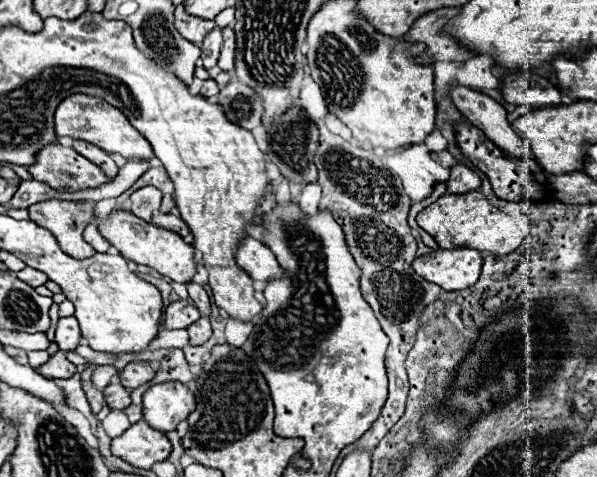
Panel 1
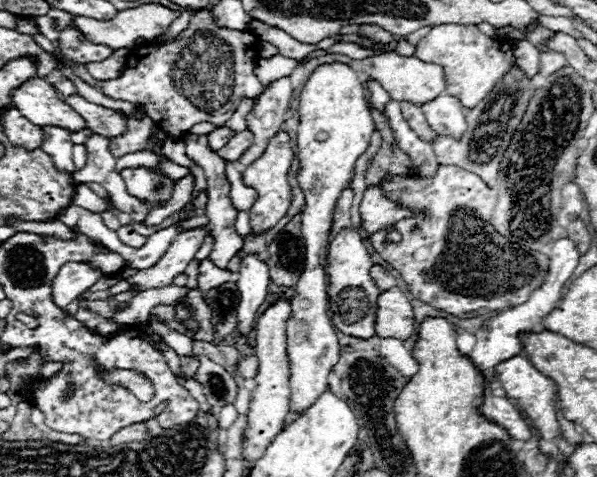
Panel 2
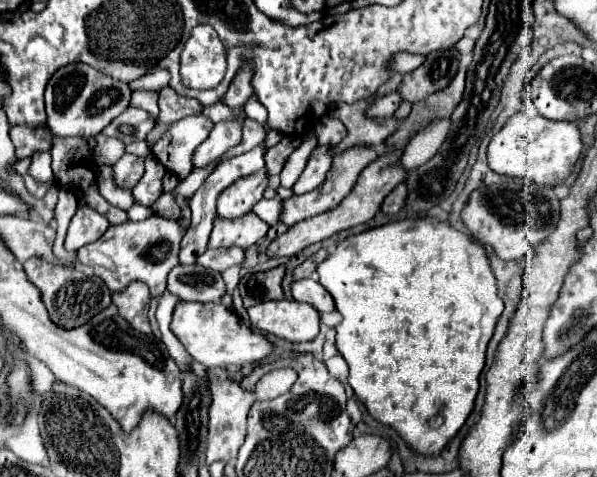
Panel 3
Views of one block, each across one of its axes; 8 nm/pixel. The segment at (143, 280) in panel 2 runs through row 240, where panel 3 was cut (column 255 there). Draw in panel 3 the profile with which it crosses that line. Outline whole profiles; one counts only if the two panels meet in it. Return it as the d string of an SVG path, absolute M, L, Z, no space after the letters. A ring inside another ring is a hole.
M264 170L240 178L218 196L218 214L228 220L248 214L252 206L262 198L266 186L268 174Z

